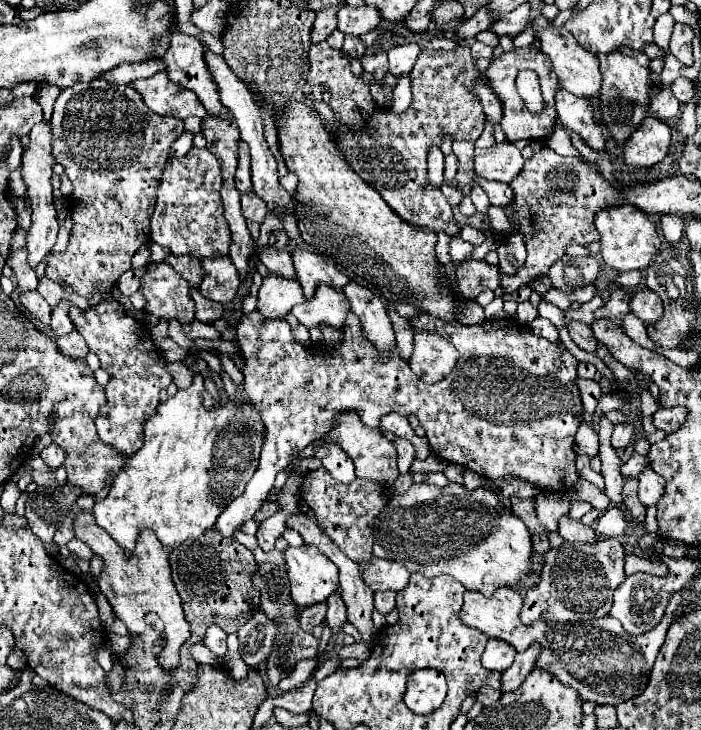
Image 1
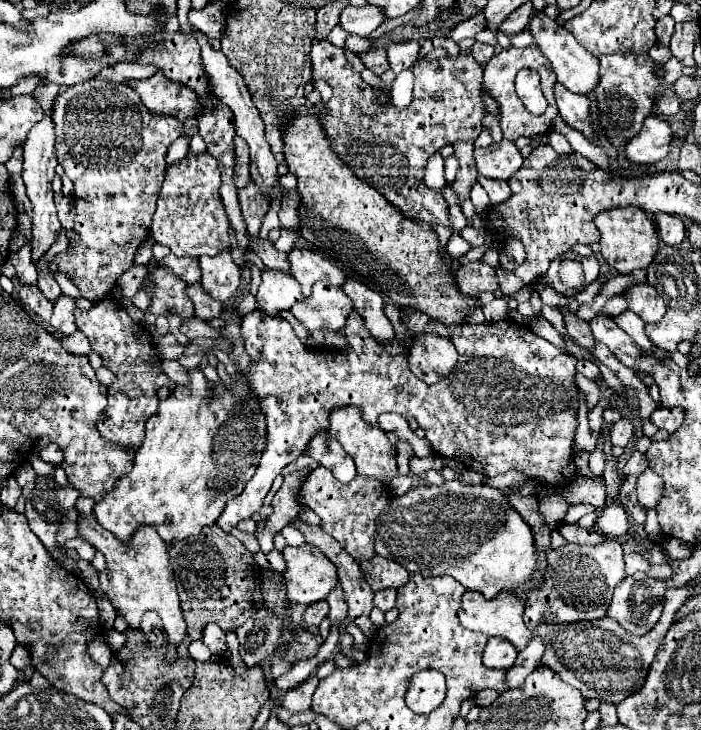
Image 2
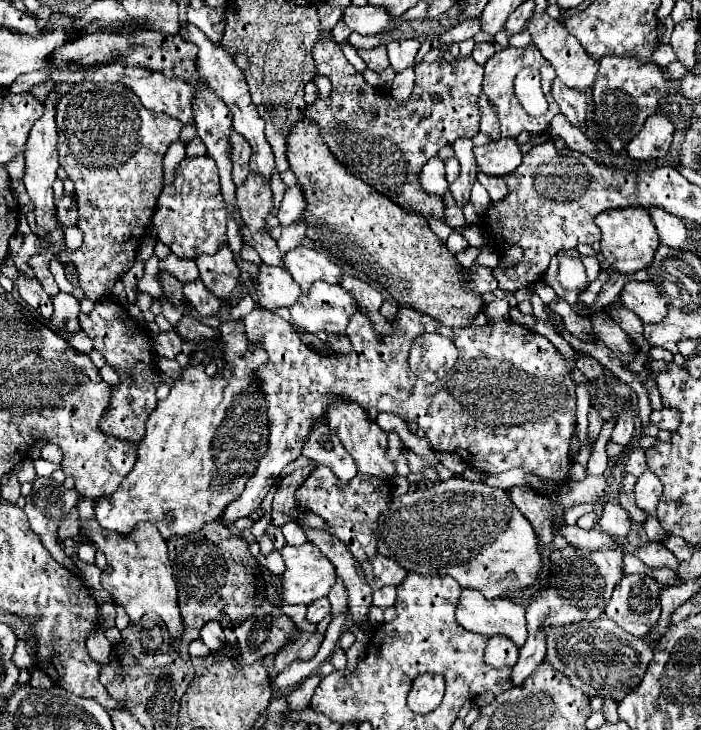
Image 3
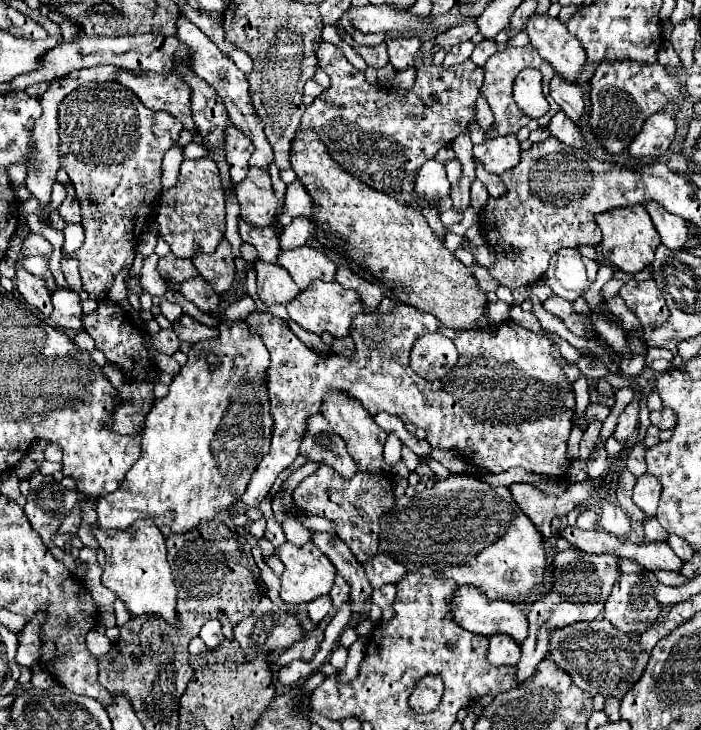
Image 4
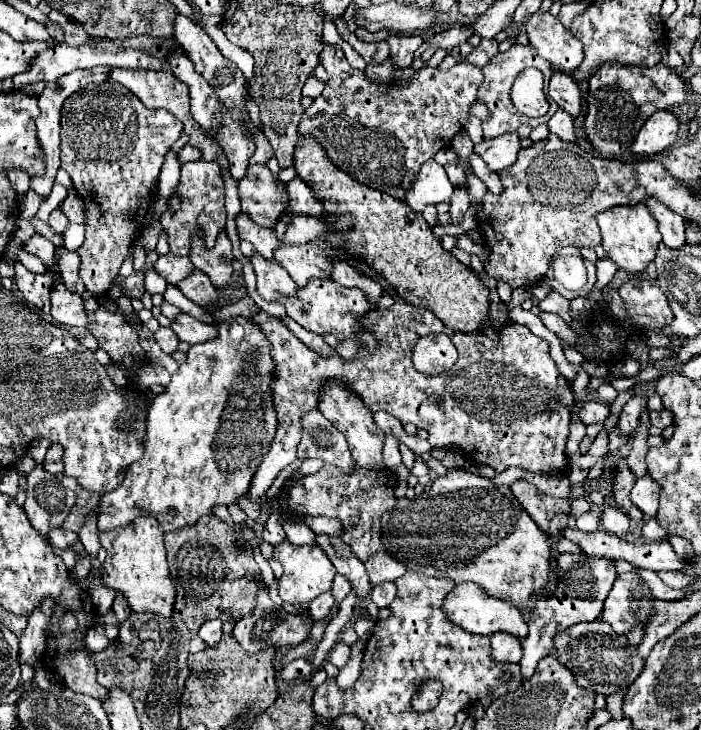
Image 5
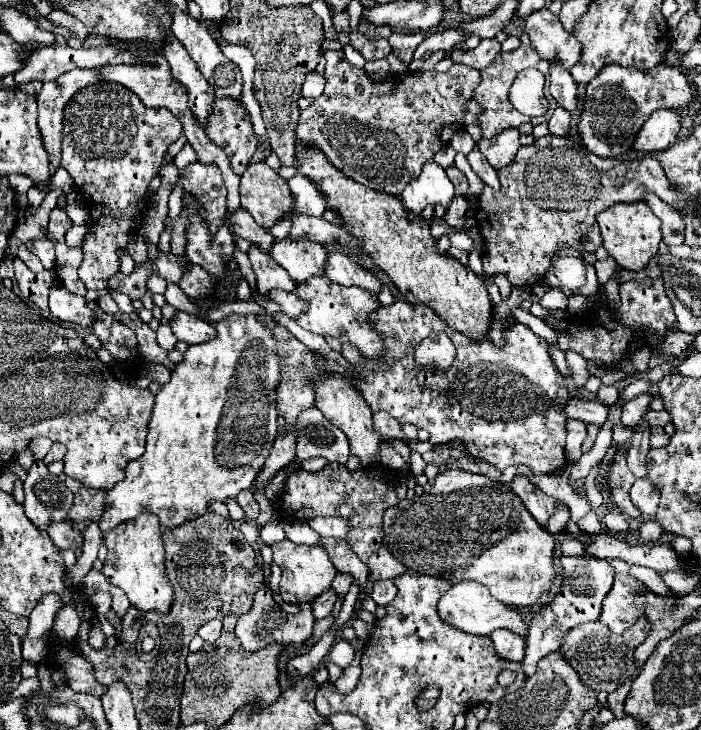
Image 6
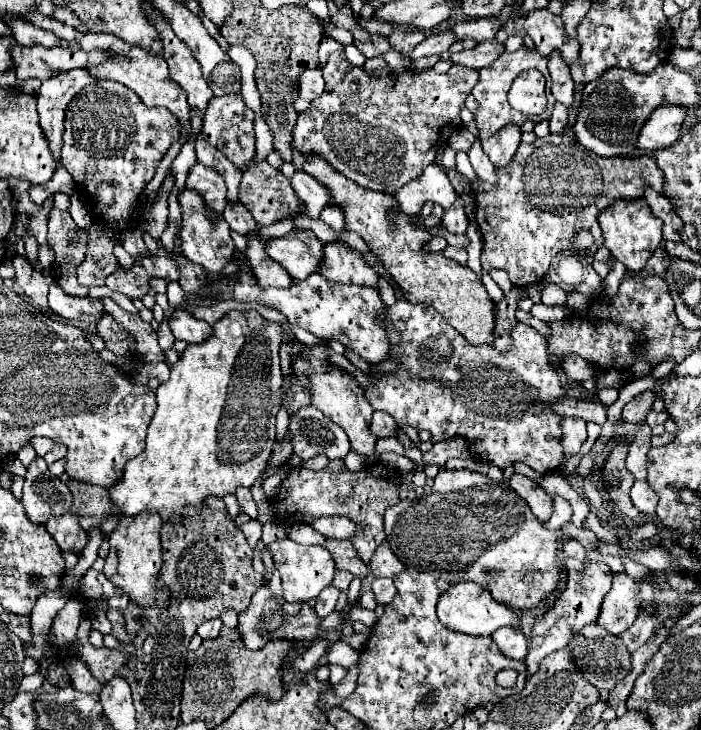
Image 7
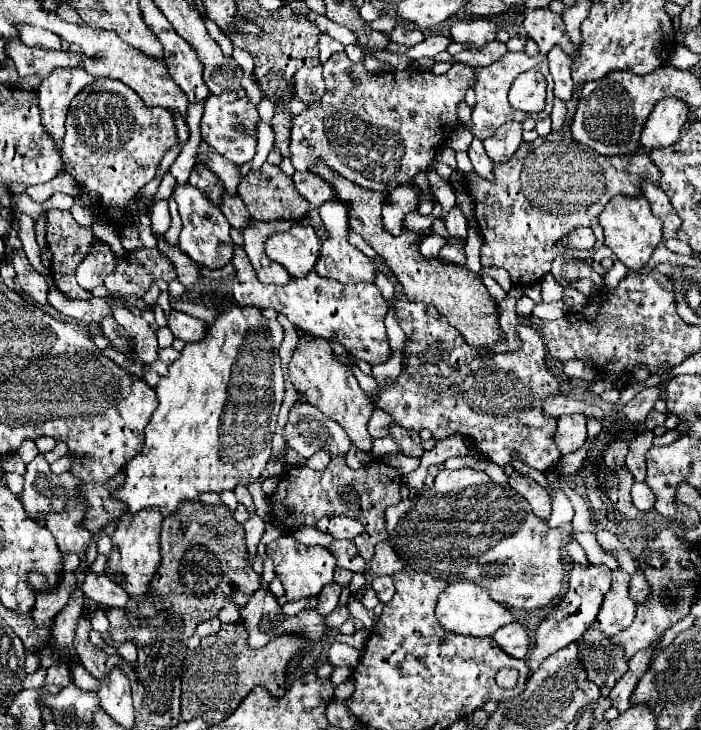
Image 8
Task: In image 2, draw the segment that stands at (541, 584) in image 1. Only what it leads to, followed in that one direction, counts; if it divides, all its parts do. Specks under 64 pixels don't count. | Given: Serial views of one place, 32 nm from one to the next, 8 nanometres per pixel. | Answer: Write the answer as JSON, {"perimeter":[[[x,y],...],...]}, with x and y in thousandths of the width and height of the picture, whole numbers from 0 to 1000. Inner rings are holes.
{"perimeter":[[[864,740],[862,745],[853,745],[850,751],[845,748],[830,748],[830,745],[805,745],[793,753],[782,756],[782,775],[776,781],[776,797],[767,805],[759,805],[750,819],[750,833],[748,833],[748,849],[753,860],[762,860],[773,852],[782,855],[805,855],[805,852],[827,852],[833,849],[850,849],[862,847],[867,827],[873,822],[873,811],[882,797],[890,795],[890,767],[887,767],[887,748],[879,740]]]}

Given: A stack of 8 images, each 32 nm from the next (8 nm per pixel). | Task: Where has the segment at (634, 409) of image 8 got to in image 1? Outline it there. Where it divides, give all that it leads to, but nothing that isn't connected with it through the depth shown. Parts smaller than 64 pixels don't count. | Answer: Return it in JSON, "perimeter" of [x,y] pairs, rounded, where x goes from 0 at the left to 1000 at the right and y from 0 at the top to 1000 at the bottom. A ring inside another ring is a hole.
{"perimeter":[[[879,581],[873,592],[873,614],[876,616],[893,616],[902,603],[904,586],[899,581]]]}

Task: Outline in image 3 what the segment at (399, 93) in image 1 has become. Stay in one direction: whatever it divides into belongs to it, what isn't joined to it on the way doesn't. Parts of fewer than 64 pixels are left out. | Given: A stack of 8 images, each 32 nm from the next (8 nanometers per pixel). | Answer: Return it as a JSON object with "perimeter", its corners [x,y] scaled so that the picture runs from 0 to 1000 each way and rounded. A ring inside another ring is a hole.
{"perimeter":[[[581,93],[565,101],[556,122],[556,129],[569,142],[575,142],[583,137],[591,121],[591,110],[591,93]]]}

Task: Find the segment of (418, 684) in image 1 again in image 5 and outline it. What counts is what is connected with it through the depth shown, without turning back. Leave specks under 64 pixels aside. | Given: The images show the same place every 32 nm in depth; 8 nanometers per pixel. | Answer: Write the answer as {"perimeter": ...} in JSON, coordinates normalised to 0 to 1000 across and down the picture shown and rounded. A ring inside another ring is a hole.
{"perimeter":[[[608,932],[608,937],[596,942],[593,953],[588,953],[588,967],[593,970],[593,975],[611,975],[622,970],[628,959],[628,948],[631,948],[631,937],[625,932]]]}

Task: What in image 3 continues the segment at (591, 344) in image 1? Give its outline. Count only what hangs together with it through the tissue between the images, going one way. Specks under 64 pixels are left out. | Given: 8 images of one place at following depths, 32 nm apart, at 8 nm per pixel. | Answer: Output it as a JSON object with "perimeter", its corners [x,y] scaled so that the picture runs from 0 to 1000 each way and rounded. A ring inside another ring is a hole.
{"perimeter":[[[793,411],[793,414],[785,416],[785,422],[787,422],[793,430],[802,433],[802,438],[805,438],[805,449],[807,449],[816,460],[822,460],[822,463],[830,466],[830,468],[845,468],[845,466],[847,466],[842,438],[825,433],[825,430],[813,422],[810,414],[805,414],[805,411]]]}

